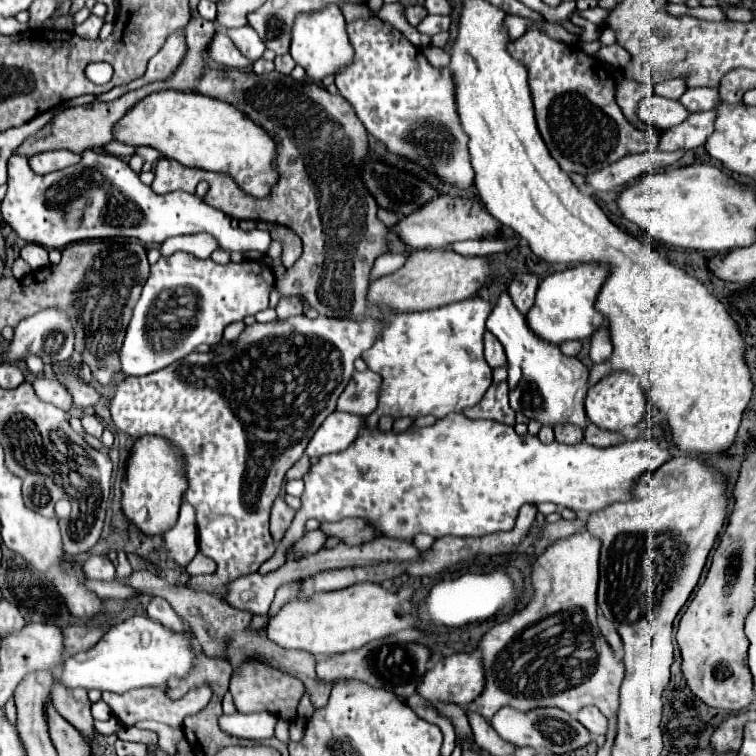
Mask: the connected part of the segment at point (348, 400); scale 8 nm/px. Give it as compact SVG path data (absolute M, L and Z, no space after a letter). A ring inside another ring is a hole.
M370 369L354 371L350 383L346 385L346 391L342 391L342 395L338 397L336 409L368 417L378 405L380 381L382 379Z

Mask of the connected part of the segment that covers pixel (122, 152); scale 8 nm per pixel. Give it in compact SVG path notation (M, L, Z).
M113 140L103 147L104 152L114 156L127 156L133 155L136 152L136 148L131 145L120 143L119 141Z

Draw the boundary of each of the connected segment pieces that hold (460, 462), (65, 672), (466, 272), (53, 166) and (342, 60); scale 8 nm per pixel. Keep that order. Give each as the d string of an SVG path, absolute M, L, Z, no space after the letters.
M450 413L444 419L438 419L430 427L416 429L412 433L392 433L378 429L362 429L358 439L336 455L324 455L318 463L310 467L304 475L306 491L302 495L302 509L296 513L292 525L274 555L258 569L264 575L284 565L287 553L300 539L304 523L314 517L322 521L340 521L344 517L362 517L366 519L376 535L390 537L398 541L412 543L418 533L428 533L434 539L444 535L456 537L482 537L496 531L510 531L514 527L516 515L524 503L554 503L558 507L582 511L598 511L614 501L626 501L630 497L630 487L654 467L666 463L672 455L662 449L658 443L636 439L624 441L614 447L594 447L588 443L562 445L562 443L540 443L532 435L516 435L514 427L485 419L466 419L462 413Z
M132 617L120 625L106 631L100 641L70 659L64 661L60 683L64 687L82 687L82 689L100 689L100 691L130 691L136 687L160 687L166 689L166 683L172 675L186 677L194 665L194 649L188 633L172 633L170 629L154 623L150 617Z
M422 249L412 251L406 265L390 275L374 279L368 287L368 305L378 307L382 313L408 313L426 311L472 297L490 277L492 269L484 257L462 257L448 249Z
M46 151L46 153L38 153L34 157L30 157L30 167L34 173L54 173L60 169L66 169L74 163L64 163L64 151Z
M334 5L312 15L300 15L292 29L290 55L300 67L304 67L312 81L322 81L324 77L342 71L342 67L348 67L354 57L354 49L350 47L350 39L346 35L346 21L342 11Z

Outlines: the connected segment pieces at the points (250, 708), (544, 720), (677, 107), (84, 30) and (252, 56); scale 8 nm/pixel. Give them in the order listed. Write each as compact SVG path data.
M244 663L238 671L232 673L230 679L230 693L234 697L234 705L240 713L256 713L268 711L282 721L292 723L296 719L296 707L304 695L304 685L300 679L282 673L268 663Z
M502 707L492 719L492 727L496 729L496 733L502 739L506 739L518 747L528 745L528 747L534 747L536 751L546 751L550 755L564 755L564 753L580 749L592 741L590 731L586 731L586 727L582 727L582 723L578 723L566 711L552 709L552 707L550 709L532 709L526 713L516 711L512 707Z
M652 93L640 101L638 115L647 125L666 131L666 129L682 123L690 113L680 101L672 101L672 99Z
M94 13L82 23L82 25L76 25L74 27L74 33L80 35L80 37L88 37L88 39L98 39L98 31L102 29L104 25L104 19L96 17Z
M250 25L238 27L238 29L228 29L226 33L232 39L232 43L238 47L238 51L242 51L242 55L246 55L250 61L258 61L264 55L266 45L262 43L258 33Z

